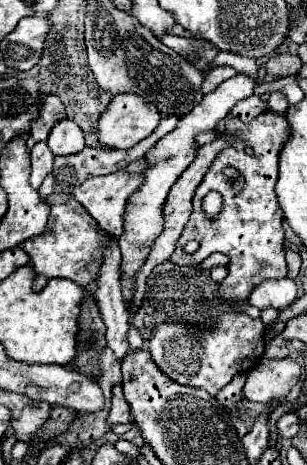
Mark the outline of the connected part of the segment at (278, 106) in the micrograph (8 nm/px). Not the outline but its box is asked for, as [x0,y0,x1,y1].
[269,91,289,113]

